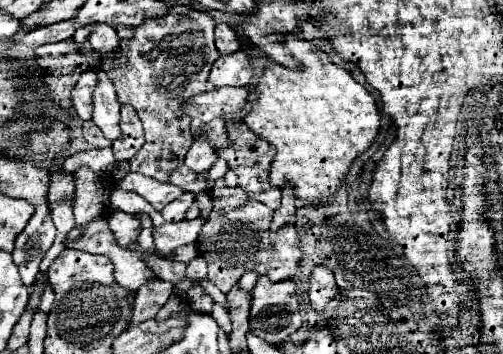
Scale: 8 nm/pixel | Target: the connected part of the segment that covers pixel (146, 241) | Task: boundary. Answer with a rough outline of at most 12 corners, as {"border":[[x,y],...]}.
{"border":[[141,214],[143,232],[137,244],[143,250],[153,248],[153,232],[151,218]]}

